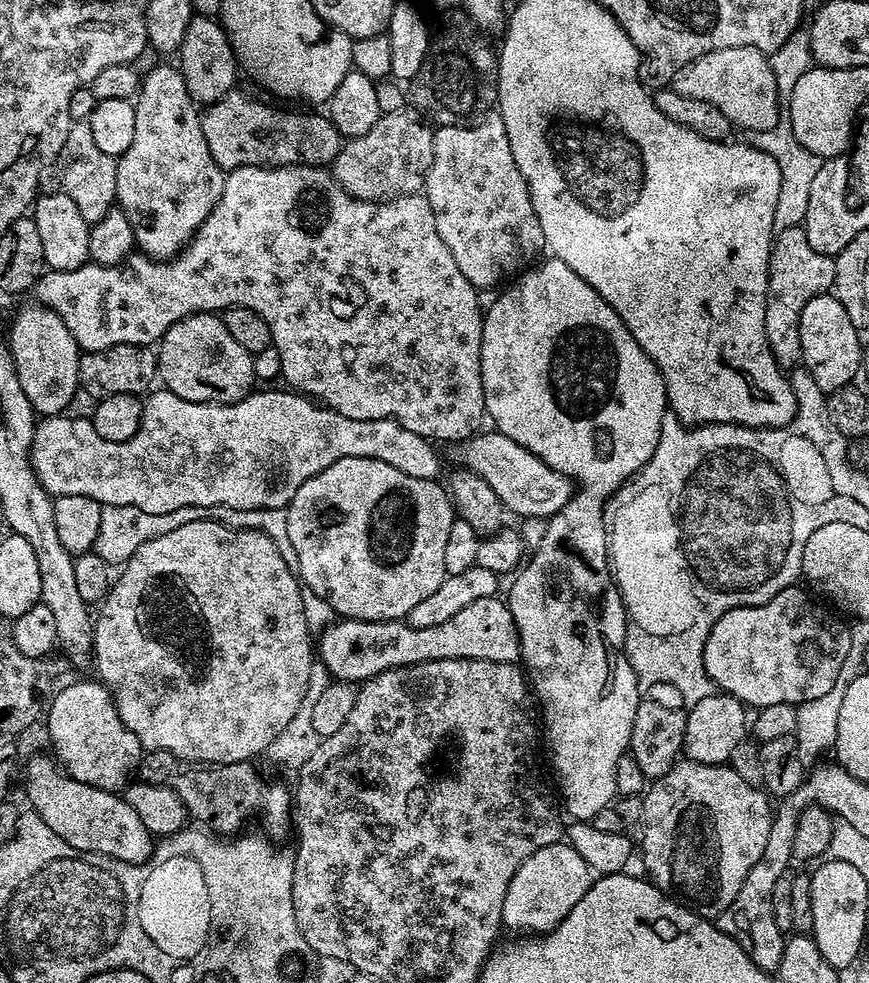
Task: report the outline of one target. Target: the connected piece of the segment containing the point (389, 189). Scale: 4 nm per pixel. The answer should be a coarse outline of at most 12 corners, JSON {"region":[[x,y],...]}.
{"region":[[412,106],[341,143],[332,175],[356,200],[417,195],[434,132]]}

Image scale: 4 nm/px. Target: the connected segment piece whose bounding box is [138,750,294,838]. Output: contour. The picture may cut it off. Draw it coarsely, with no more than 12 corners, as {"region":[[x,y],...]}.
{"region":[[166,750],[138,776],[182,798],[221,837],[264,816],[269,837],[291,833],[289,789],[246,760],[193,766]]}

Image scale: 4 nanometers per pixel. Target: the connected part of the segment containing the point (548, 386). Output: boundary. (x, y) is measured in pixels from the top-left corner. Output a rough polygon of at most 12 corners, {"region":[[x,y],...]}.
{"region":[[566,262],[483,315],[495,431],[578,485],[506,603],[563,811],[617,799],[642,685],[604,505],[669,411]]}

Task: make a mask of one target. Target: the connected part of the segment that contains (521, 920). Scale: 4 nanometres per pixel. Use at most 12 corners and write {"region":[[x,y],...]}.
{"region":[[567,842],[510,878],[503,927],[551,932],[594,873]]}

